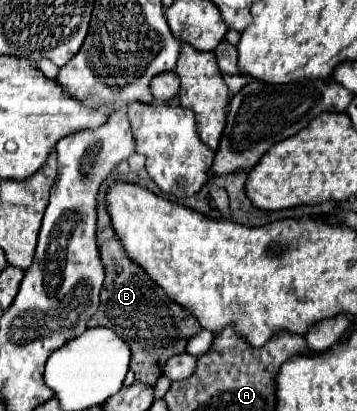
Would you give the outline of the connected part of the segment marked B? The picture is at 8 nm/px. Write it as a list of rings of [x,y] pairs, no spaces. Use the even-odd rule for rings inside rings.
[[[110,238],[100,246],[102,264],[106,270],[106,280],[100,292],[100,308],[88,320],[88,326],[106,326],[122,336],[130,348],[132,358],[130,368],[138,382],[154,384],[162,376],[164,362],[186,350],[186,340],[200,330],[200,322],[184,306],[174,302],[164,294],[154,280],[124,254],[124,246],[118,238]]]

